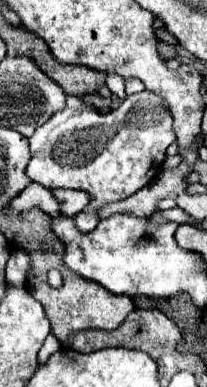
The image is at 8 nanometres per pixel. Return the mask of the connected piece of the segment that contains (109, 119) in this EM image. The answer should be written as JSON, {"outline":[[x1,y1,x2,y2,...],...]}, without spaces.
{"outline":[[141,91,135,95,125,97,119,109,100,113,97,110,82,105,79,109,63,109,55,113,47,123,37,127,33,137,29,137,31,145,31,161,27,165,27,175,31,181,41,183,47,189,57,189,57,187,69,187,69,189,81,189,89,193,91,205,87,205,85,215,85,225,81,229,95,229,99,223,99,209,127,199,145,185,149,185,161,171,165,151,167,147,175,141,175,131,173,131,173,117,169,111,167,101,159,97,157,93,151,91]]}

